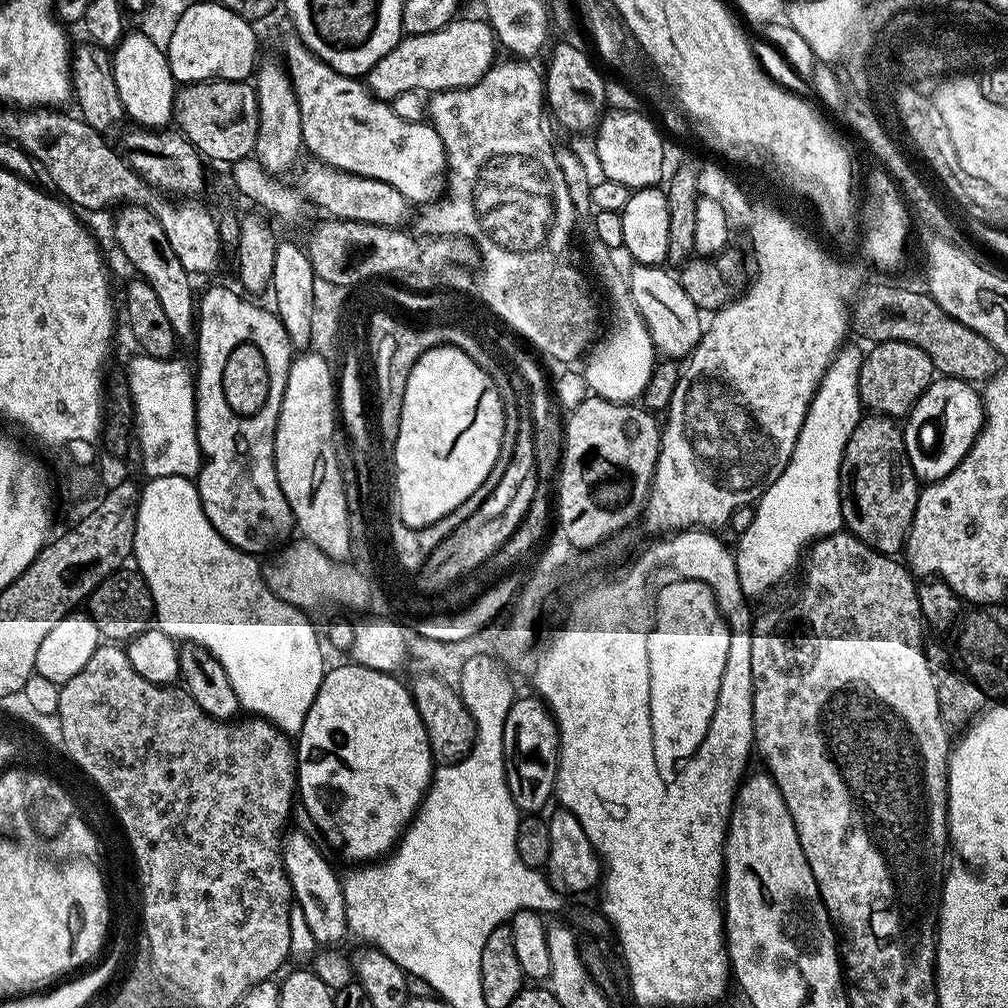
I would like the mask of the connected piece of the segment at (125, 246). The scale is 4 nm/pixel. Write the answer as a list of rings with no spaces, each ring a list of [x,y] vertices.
[[[130,204],[119,209],[116,216],[116,244],[120,252],[132,263],[132,268],[139,279],[145,280],[158,294],[162,311],[170,321],[170,326],[178,338],[191,337],[198,324],[198,300],[192,297],[193,277],[178,262],[178,254],[170,247],[170,238],[166,238],[166,230],[162,230],[162,222],[149,208],[140,204]]]

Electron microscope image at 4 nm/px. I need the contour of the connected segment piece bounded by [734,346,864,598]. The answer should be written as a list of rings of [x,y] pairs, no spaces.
[[[841,347],[836,357],[830,362],[826,374],[820,379],[818,390],[813,394],[800,431],[800,441],[794,446],[790,462],[786,470],[768,487],[754,507],[754,522],[739,533],[737,544],[734,544],[738,582],[742,586],[745,597],[760,596],[768,592],[772,584],[780,584],[792,571],[802,564],[802,553],[809,546],[844,528],[842,510],[840,509],[840,467],[843,464],[844,451],[854,428],[862,417],[862,403],[859,392],[859,370],[864,362],[862,352],[856,348]]]

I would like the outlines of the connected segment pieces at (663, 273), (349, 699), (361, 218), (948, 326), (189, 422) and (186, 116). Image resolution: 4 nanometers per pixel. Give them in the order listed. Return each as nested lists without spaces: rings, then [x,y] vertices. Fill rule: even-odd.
[[[633,263],[631,267],[632,269],[626,272],[628,293],[632,299],[632,307],[640,313],[644,325],[648,327],[652,345],[661,357],[687,357],[702,335],[701,309],[696,308],[694,302],[690,302],[690,294],[682,290],[679,279],[673,273],[671,276],[667,267],[637,263]]]
[[[345,662],[337,668],[329,667],[324,674],[324,680],[320,684],[318,694],[306,714],[306,722],[302,730],[298,733],[295,741],[296,750],[296,783],[298,785],[298,800],[308,811],[310,819],[316,823],[316,828],[328,839],[328,844],[332,848],[340,851],[340,856],[344,860],[356,860],[352,862],[376,862],[391,853],[394,845],[404,835],[412,823],[420,804],[424,801],[424,796],[428,793],[428,785],[432,782],[434,763],[431,754],[430,742],[427,741],[426,726],[423,725],[422,718],[416,709],[415,702],[409,692],[409,685],[403,680],[396,680],[395,675],[370,670],[361,664]]]
[[[308,158],[303,161],[304,169],[300,172],[298,187],[309,205],[317,204],[333,220],[350,222],[370,222],[387,228],[400,228],[408,220],[410,201],[390,182],[378,182],[378,178],[366,178],[338,170],[318,159]]]
[[[872,284],[861,287],[850,305],[850,328],[853,333],[865,336],[876,344],[906,342],[929,355],[935,371],[950,380],[966,380],[973,386],[983,385],[1002,367],[1000,351],[982,334],[962,326],[927,291],[915,292],[912,288],[899,288],[896,284]]]
[[[135,353],[126,364],[126,376],[137,420],[134,432],[140,444],[142,468],[147,479],[199,475],[200,443],[196,432],[196,389],[192,366],[177,358],[156,359]]]
[[[210,80],[185,85],[176,93],[173,111],[179,131],[209,161],[231,164],[256,149],[260,111],[255,87],[249,81]]]

